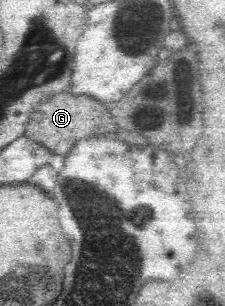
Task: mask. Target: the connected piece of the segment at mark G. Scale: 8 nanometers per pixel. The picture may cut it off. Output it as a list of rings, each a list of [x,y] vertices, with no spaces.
[[[70,92],[59,93],[42,100],[32,111],[25,129],[25,136],[41,143],[50,152],[66,157],[79,139],[94,135],[112,135],[116,125],[106,105],[88,95],[72,95]]]

